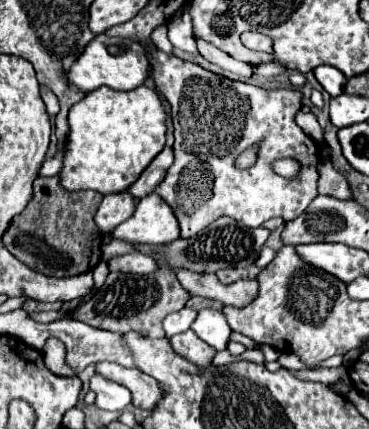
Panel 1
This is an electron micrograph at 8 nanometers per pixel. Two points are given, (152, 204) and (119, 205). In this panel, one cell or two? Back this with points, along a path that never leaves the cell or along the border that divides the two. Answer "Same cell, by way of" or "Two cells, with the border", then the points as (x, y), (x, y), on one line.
Two cells, with the border (111, 234), (111, 232), (114, 232), (114, 229), (116, 229), (116, 227), (118, 227), (120, 223), (127, 221), (134, 214), (136, 205)

